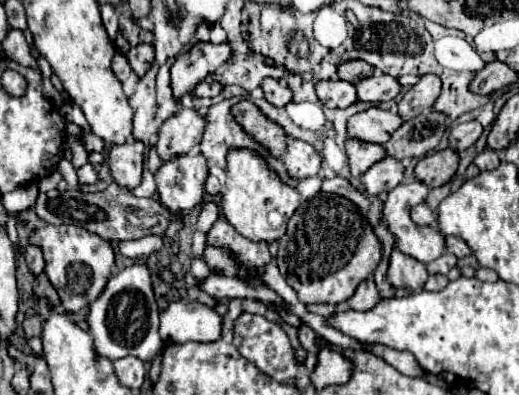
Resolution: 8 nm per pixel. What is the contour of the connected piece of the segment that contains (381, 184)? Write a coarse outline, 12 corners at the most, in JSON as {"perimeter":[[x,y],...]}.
{"perimeter":[[386,155],[360,181],[366,193],[386,197],[404,179],[402,161]]}

